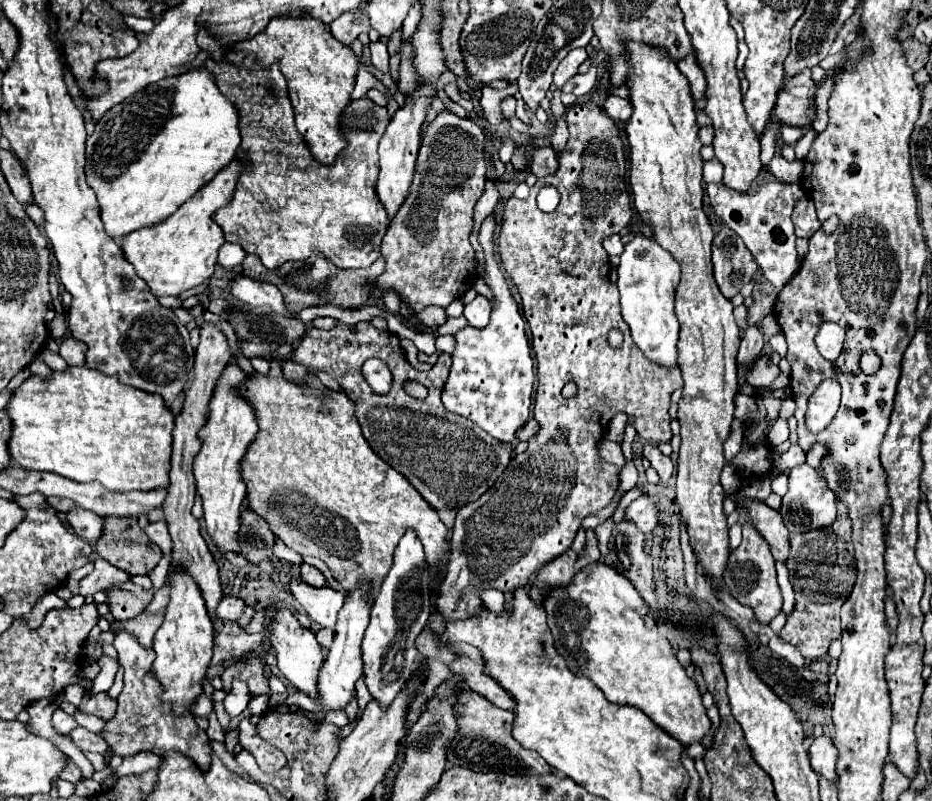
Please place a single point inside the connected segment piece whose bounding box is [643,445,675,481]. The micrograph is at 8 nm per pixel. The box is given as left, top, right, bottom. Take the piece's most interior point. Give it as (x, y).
(663, 465)

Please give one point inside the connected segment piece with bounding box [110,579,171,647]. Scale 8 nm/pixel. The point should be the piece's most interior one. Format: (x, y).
(143, 627)

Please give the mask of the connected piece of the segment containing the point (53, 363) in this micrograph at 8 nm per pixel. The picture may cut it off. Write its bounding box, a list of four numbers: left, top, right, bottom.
[39,349,67,371]

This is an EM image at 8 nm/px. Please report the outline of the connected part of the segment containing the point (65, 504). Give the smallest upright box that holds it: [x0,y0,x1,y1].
[47,497,75,511]

